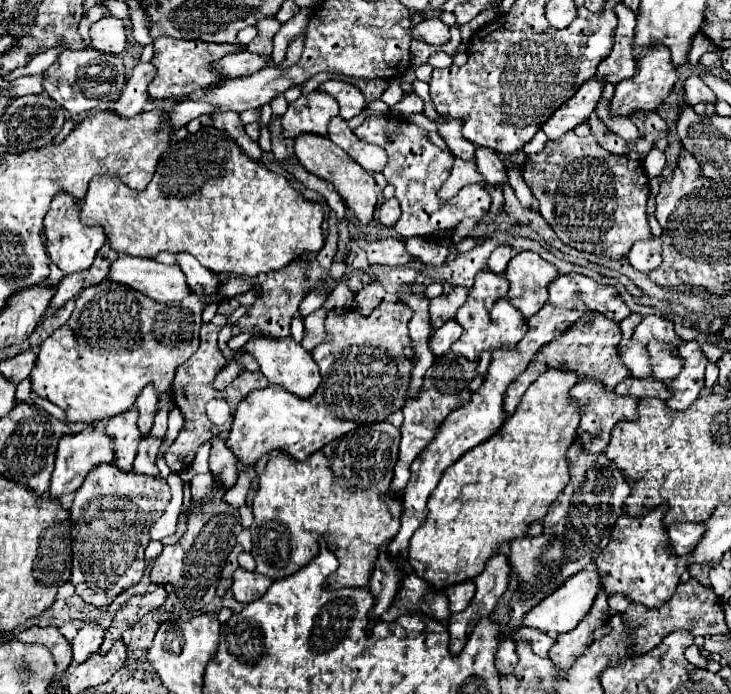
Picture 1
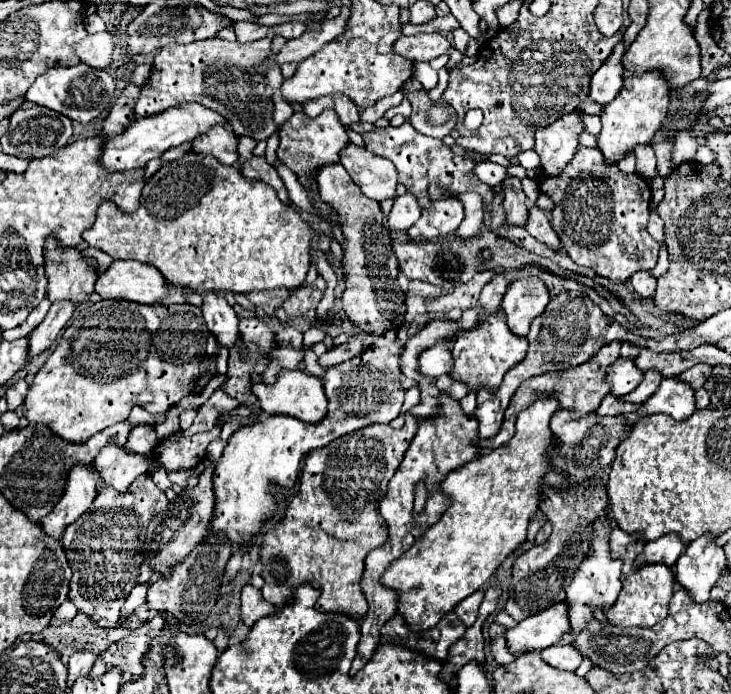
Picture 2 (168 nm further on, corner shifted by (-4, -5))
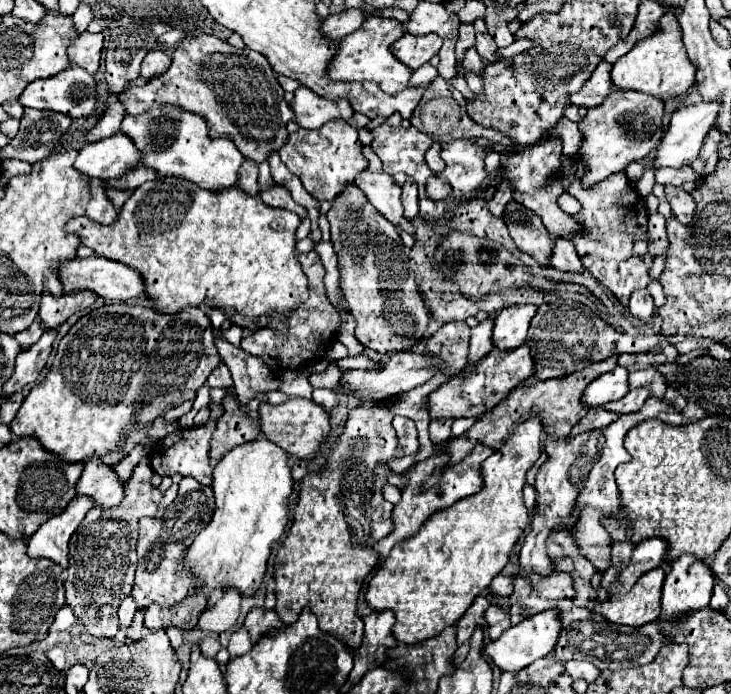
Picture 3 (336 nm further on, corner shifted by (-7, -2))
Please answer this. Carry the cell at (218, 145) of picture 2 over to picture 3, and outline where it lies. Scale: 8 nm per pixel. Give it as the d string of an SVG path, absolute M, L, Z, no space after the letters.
M162 106L146 110L144 114L124 116L120 132L132 138L134 146L142 154L140 164L152 168L158 178L184 178L204 190L214 192L236 186L238 170L244 162L244 156L240 156L240 150L236 150L236 144L232 144L232 140L210 138L206 122L196 114L190 114L188 110L180 110L176 106Z

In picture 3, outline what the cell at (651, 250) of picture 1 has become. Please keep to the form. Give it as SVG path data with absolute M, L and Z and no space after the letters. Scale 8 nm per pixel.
M646 288L642 290L636 290L632 296L630 296L630 304L628 304L628 310L632 314L632 318L640 320L642 324L646 324L652 314L654 314L654 302L652 302L652 296Z

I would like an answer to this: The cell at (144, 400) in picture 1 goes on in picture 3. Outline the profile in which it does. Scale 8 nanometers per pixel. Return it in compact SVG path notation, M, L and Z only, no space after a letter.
M136 446L136 448L114 468L116 474L118 474L118 478L120 478L122 482L128 482L130 476L132 476L132 472L134 472L134 468L136 468L136 464L138 464L144 456L148 456L148 450L144 450L144 446Z

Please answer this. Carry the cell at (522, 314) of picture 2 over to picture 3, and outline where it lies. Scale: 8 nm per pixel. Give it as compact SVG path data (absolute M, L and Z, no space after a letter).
M524 304L524 306L510 306L498 312L494 318L492 344L504 352L522 346L526 342L526 332L536 310L538 308L532 304Z

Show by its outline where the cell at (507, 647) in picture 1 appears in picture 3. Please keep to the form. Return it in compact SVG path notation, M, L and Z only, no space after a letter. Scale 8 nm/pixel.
M486 592L486 598L490 602L490 608L484 612L484 618L490 626L490 640L496 640L500 638L500 634L510 628L510 612L508 610L500 610L500 604L498 602L492 602L492 594Z

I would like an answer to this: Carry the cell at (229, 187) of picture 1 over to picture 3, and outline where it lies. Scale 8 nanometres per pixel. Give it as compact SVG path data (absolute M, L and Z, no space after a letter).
M164 178L164 180L152 180L152 182L144 182L140 188L136 188L132 192L132 196L126 200L126 204L122 206L122 210L118 212L118 218L114 224L110 226L102 226L102 224L96 224L88 218L74 218L66 224L66 234L76 234L80 238L80 242L88 248L92 248L98 256L104 256L104 258L110 258L114 262L122 262L130 268L134 268L142 278L144 278L144 292L146 296L154 302L152 310L156 310L158 314L178 314L180 310L192 306L192 308L198 308L202 304L206 304L208 308L216 308L216 310L222 310L226 314L226 318L234 316L234 314L240 314L252 322L260 322L260 318L266 318L266 320L272 320L272 318L278 318L280 322L286 322L292 312L304 304L308 300L308 278L304 276L302 268L300 268L300 262L296 258L296 228L300 226L300 218L294 214L294 212L286 212L286 210L280 210L280 208L270 208L266 206L262 200L258 200L258 196L250 196L250 194L244 194L240 188L230 188L230 190L222 190L222 192L208 192L208 190L202 190L198 186L194 186L192 182L188 180L176 180L176 178Z

